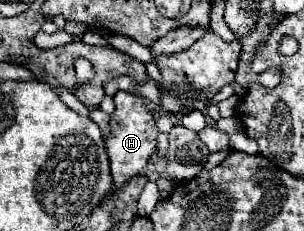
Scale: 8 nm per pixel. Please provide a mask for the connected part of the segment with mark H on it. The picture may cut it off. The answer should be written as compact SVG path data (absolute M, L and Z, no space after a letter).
M119 90L113 96L113 100L115 100L115 112L109 118L109 134L105 138L105 148L107 148L109 164L111 164L113 190L103 200L109 200L111 196L115 196L115 192L119 192L119 188L123 188L123 184L127 184L127 180L131 180L133 176L143 172L151 154L157 148L157 134L159 134L151 112L147 110L147 106L143 104L143 100L139 96Z

